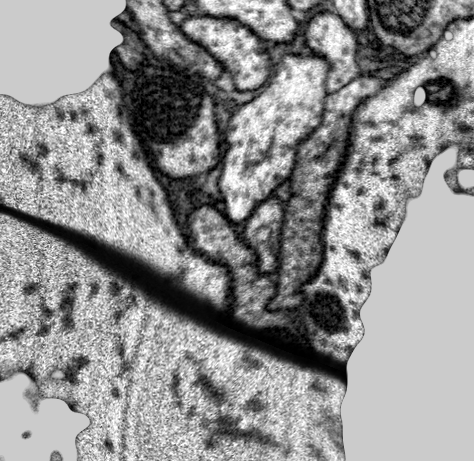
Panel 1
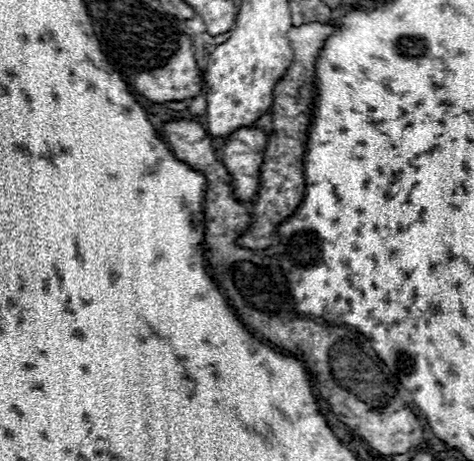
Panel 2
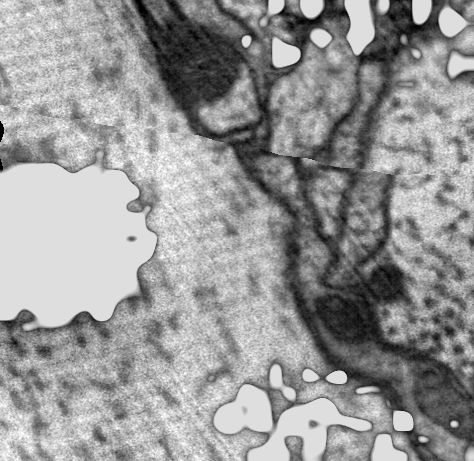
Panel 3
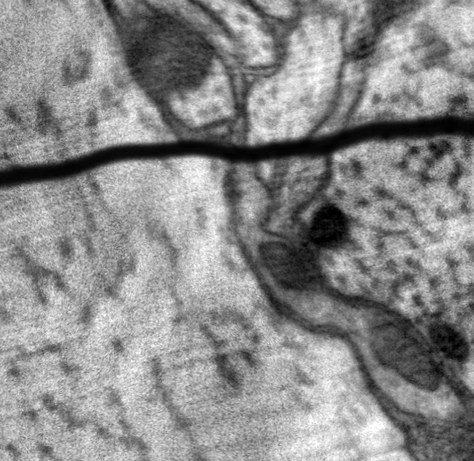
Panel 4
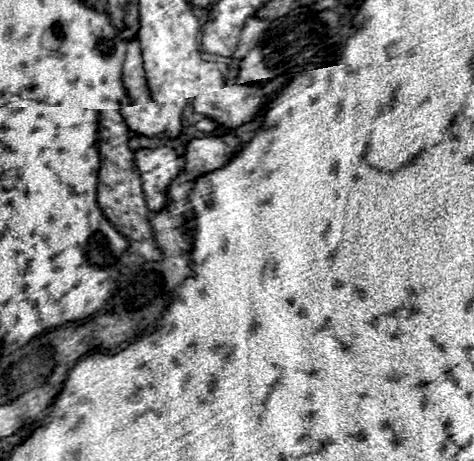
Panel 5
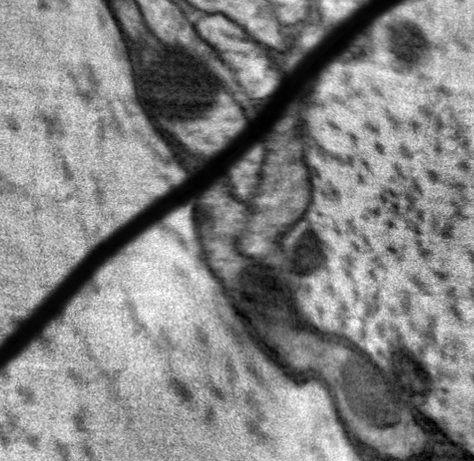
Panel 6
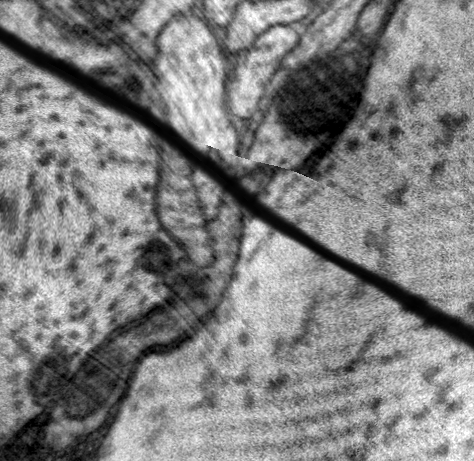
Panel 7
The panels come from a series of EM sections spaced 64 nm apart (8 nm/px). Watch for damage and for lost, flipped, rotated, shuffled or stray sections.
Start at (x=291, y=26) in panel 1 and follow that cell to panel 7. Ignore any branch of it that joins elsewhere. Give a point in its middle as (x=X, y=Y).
(x=249, y=20)

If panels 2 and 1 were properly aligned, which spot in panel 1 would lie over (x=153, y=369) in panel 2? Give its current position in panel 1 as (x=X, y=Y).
(x=175, y=407)

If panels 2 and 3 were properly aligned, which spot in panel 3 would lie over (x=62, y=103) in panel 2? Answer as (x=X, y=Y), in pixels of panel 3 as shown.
(x=159, y=155)

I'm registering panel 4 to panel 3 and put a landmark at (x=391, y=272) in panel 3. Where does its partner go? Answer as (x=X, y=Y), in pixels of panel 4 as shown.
(x=336, y=219)

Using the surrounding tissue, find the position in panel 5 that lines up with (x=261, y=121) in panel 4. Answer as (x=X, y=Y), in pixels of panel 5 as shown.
(x=168, y=112)

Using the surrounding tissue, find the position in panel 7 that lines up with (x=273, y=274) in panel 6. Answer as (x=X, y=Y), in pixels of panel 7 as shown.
(x=186, y=275)

